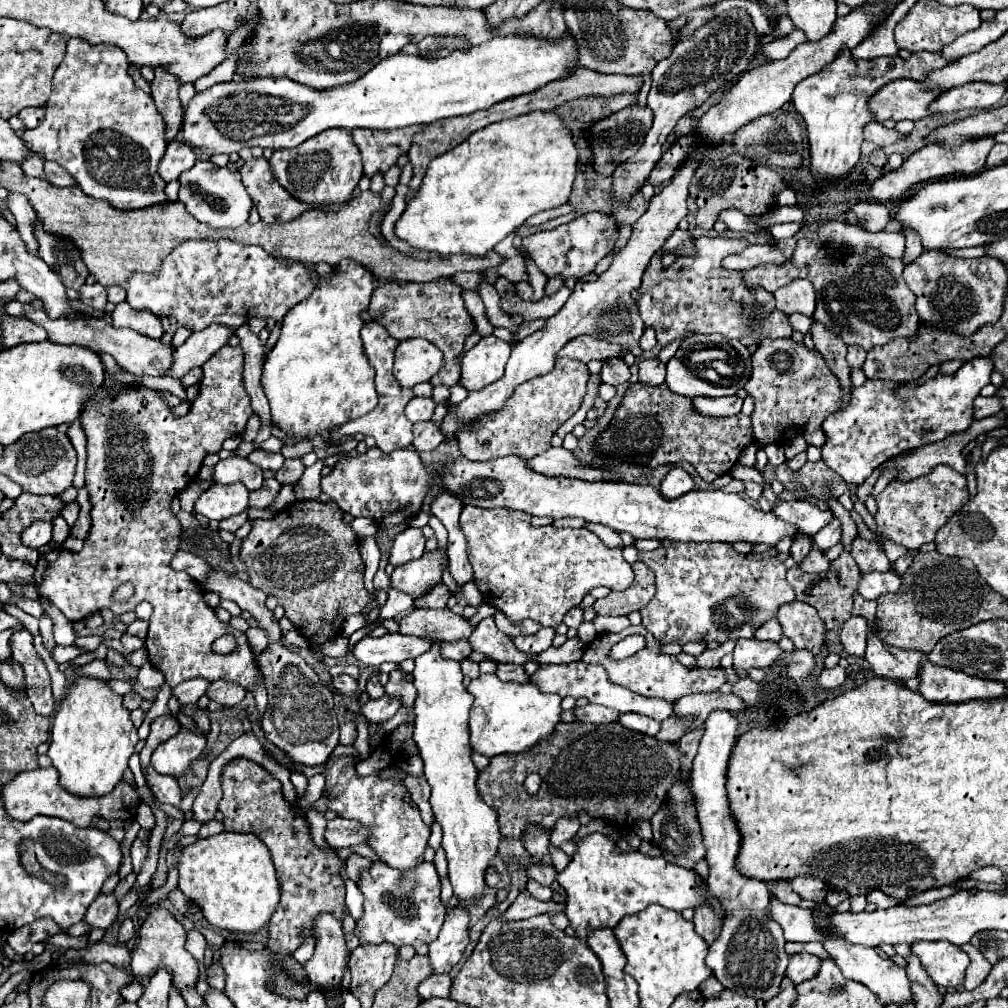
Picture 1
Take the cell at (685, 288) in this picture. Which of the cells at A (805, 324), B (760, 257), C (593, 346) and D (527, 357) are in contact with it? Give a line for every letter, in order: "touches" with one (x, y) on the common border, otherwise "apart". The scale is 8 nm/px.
A: touches (790, 323)
B: touches (729, 255)
C: apart
D: touches (638, 287)

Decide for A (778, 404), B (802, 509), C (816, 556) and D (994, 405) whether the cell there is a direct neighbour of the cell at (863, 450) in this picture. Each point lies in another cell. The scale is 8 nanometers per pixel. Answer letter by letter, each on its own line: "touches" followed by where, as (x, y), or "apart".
A: touches (823, 429)
B: apart
C: apart
D: touches (972, 406)

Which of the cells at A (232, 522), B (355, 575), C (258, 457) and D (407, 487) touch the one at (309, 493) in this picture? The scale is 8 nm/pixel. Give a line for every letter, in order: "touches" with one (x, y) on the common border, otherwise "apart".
A: apart
B: touches (307, 499)
C: apart
D: touches (319, 484)

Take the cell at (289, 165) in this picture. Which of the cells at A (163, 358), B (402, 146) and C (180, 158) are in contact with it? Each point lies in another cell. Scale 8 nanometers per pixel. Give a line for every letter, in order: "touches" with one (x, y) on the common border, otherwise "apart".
A: apart
B: touches (359, 151)
C: apart

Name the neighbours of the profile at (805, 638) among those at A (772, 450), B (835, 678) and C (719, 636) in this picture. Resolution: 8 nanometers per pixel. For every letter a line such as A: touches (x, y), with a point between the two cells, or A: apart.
A: apart
B: apart
C: touches (782, 605)

